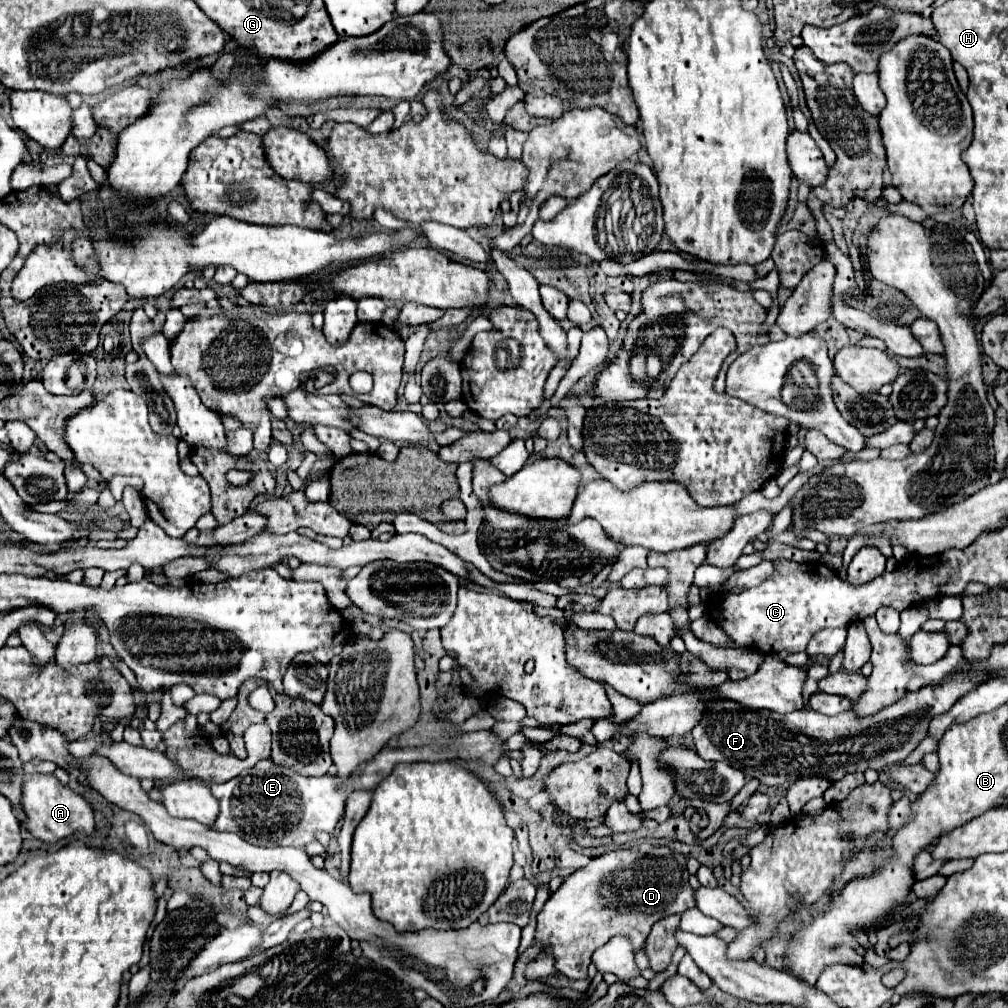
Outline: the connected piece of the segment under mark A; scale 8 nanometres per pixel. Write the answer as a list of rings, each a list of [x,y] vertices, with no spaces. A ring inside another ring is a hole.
[[[29,775],[23,785],[23,811],[27,815],[27,829],[31,835],[43,843],[55,845],[57,841],[73,835],[75,831],[85,831],[93,835],[95,819],[91,805],[69,787],[61,785],[53,775]]]

